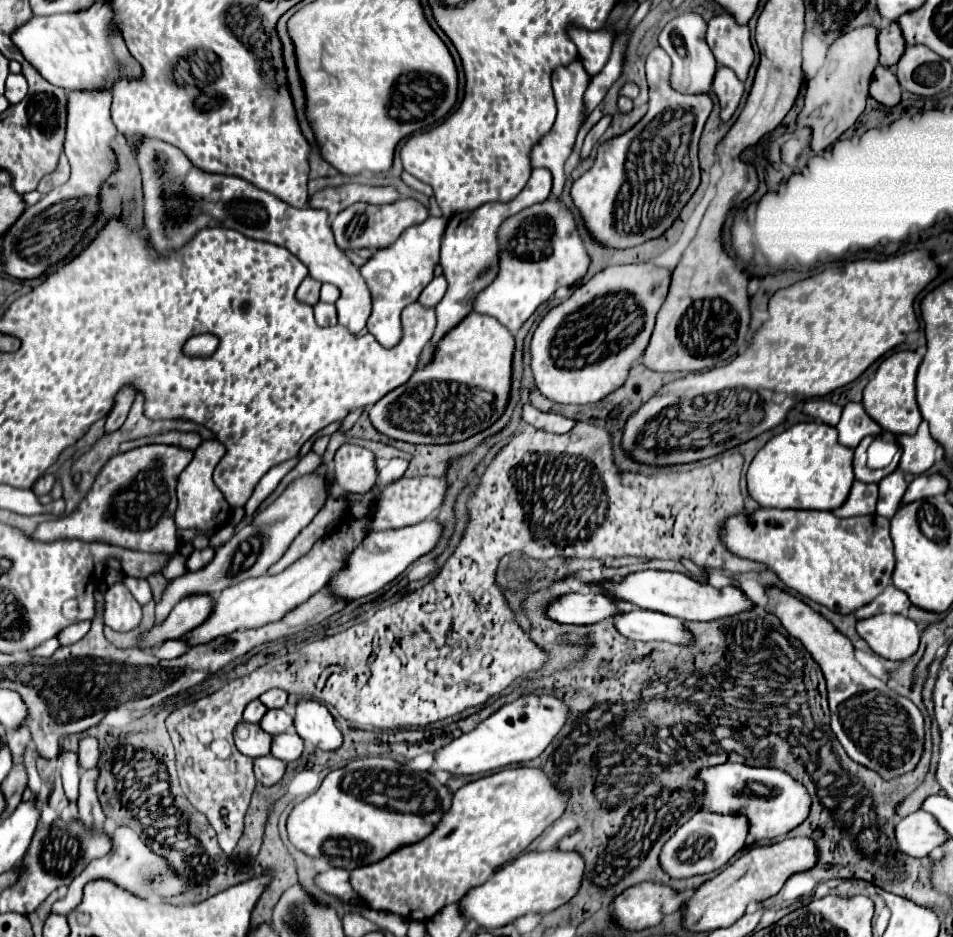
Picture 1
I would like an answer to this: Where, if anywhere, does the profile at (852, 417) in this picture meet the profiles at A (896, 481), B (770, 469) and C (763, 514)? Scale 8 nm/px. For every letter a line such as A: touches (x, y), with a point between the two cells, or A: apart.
A: apart
B: touches (839, 442)
C: apart

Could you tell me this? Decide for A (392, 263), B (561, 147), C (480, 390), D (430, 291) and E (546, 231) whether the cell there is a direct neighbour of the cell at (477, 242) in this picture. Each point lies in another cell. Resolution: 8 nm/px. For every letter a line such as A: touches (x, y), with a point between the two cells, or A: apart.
A: touches (441, 241)
B: touches (551, 175)
C: touches (450, 329)
D: touches (445, 290)
E: touches (498, 246)

